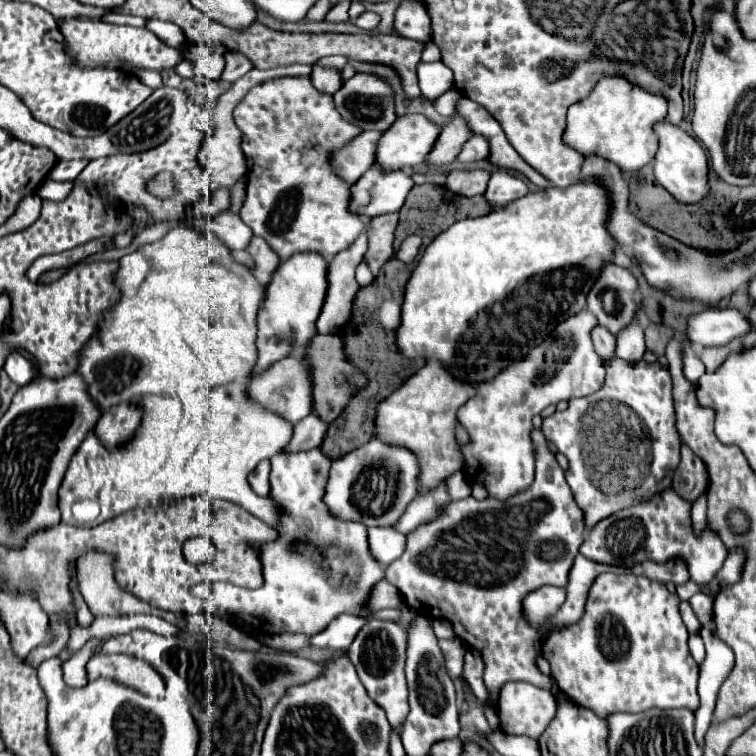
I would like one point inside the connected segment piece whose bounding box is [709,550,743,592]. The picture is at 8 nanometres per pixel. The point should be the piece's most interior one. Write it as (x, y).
(731, 572)

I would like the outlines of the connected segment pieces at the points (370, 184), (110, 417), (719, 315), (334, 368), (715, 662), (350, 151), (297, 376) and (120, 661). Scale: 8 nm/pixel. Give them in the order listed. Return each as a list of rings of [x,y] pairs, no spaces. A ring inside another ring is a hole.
[[[371,166],[351,188],[351,210],[369,218],[399,212],[411,188],[413,180],[403,170],[387,174],[379,166]]]
[[[119,404],[113,406],[103,414],[103,418],[97,424],[99,442],[109,446],[111,450],[125,446],[139,428],[139,422],[143,420],[143,410],[139,406],[131,404]]]
[[[707,308],[699,314],[691,314],[687,318],[685,334],[693,344],[701,346],[723,346],[733,338],[745,336],[751,332],[751,324],[747,322],[745,314],[733,308],[717,310]]]
[[[317,334],[307,350],[307,362],[311,364],[313,376],[313,412],[319,414],[325,422],[333,422],[343,412],[349,398],[353,398],[361,390],[361,386],[367,384],[367,376],[363,376],[363,372],[347,360],[343,352],[343,338],[339,334]]]
[[[709,620],[701,628],[701,638],[707,648],[707,658],[699,668],[699,698],[701,706],[695,712],[695,740],[699,746],[705,742],[705,734],[711,726],[711,714],[719,696],[719,688],[733,668],[733,650],[717,636],[715,622]]]
[[[363,132],[347,148],[335,152],[331,164],[337,176],[353,184],[375,162],[377,142],[379,142],[379,132]]]
[[[287,356],[271,364],[267,370],[263,370],[251,380],[249,394],[259,404],[275,410],[279,416],[287,418],[293,424],[311,414],[311,382],[307,382],[307,366],[303,366],[303,356]]]
[[[95,654],[89,660],[89,680],[97,680],[101,678],[99,674],[103,674],[107,678],[115,678],[117,682],[153,698],[161,698],[165,694],[165,682],[151,664],[139,658],[129,658],[129,656],[117,656],[117,660],[111,660],[111,664],[97,664],[97,660],[111,660],[111,656],[105,658],[103,654]]]

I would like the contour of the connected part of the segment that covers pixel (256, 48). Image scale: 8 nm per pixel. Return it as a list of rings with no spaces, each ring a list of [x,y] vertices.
[[[257,20],[243,30],[231,30],[231,50],[245,54],[255,68],[275,68],[275,66],[287,66],[287,64],[315,64],[317,60],[333,54],[343,54],[349,60],[357,62],[379,62],[379,64],[389,64],[393,66],[403,82],[405,94],[409,98],[421,96],[421,90],[417,86],[417,64],[421,60],[423,52],[421,42],[401,38],[397,34],[303,34],[303,32],[279,32],[271,30]]]

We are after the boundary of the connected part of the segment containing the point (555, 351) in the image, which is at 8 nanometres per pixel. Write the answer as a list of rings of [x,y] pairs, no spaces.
[[[587,310],[567,318],[559,326],[559,336],[547,338],[541,346],[531,350],[527,354],[527,358],[507,366],[507,370],[499,372],[491,382],[479,384],[477,394],[467,404],[461,406],[457,416],[459,416],[459,422],[467,428],[469,436],[471,436],[471,444],[463,446],[465,472],[459,470],[459,472],[455,472],[453,476],[447,478],[449,494],[451,494],[453,500],[461,500],[461,498],[471,496],[473,482],[483,482],[489,490],[489,496],[495,496],[499,500],[505,500],[505,498],[509,498],[517,492],[523,492],[533,482],[533,470],[535,470],[535,446],[533,446],[533,440],[531,440],[531,430],[533,430],[531,420],[533,420],[533,416],[543,412],[551,404],[559,404],[561,400],[569,402],[571,398],[581,398],[581,396],[593,394],[603,386],[605,368],[601,364],[601,358],[595,354],[593,342],[591,342],[591,330],[595,326],[597,326],[597,318]]]

